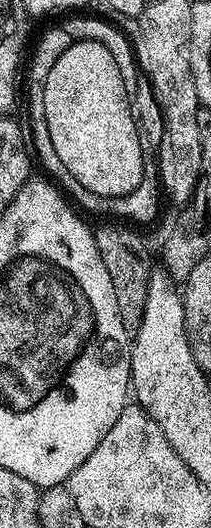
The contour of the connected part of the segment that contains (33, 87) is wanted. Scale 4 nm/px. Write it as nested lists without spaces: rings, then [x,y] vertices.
[[[51,27],[39,40],[35,43],[35,52],[31,55],[31,68],[26,68],[25,79],[27,75],[27,95],[31,99],[35,99],[35,104],[31,107],[31,131],[35,134],[35,147],[33,143],[33,151],[39,154],[39,159],[43,162],[43,167],[48,176],[52,180],[61,184],[62,190],[80,208],[88,207],[91,211],[108,211],[111,215],[124,215],[127,219],[136,219],[139,223],[147,223],[159,211],[159,195],[161,199],[161,184],[159,181],[159,164],[154,158],[144,158],[143,161],[143,180],[141,185],[137,185],[137,189],[133,189],[133,193],[122,195],[121,197],[101,197],[97,193],[89,193],[89,189],[83,191],[85,185],[81,185],[81,181],[71,183],[73,173],[69,173],[69,169],[65,169],[65,165],[61,165],[61,161],[57,155],[51,155],[51,147],[47,147],[47,136],[49,133],[49,125],[45,122],[45,109],[42,100],[43,88],[40,81],[45,77],[49,77],[49,69],[53,65],[53,61],[57,61],[57,57],[61,57],[61,53],[65,53],[65,49],[69,49],[69,45],[73,42],[73,35],[67,32],[63,27]]]

